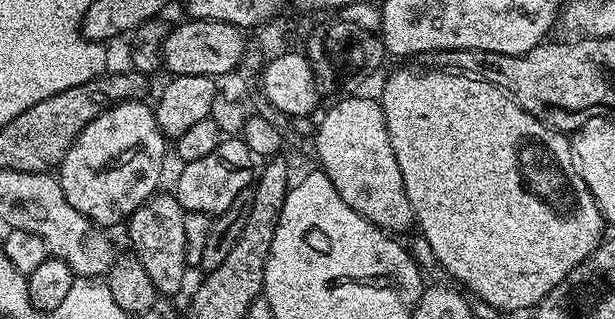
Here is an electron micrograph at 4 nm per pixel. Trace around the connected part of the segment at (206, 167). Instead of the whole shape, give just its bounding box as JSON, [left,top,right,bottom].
[174,138,254,217]

